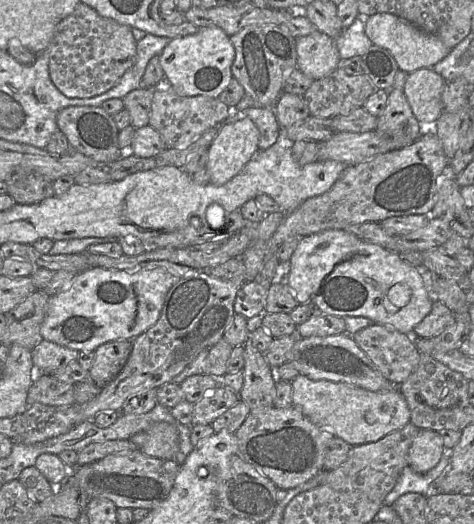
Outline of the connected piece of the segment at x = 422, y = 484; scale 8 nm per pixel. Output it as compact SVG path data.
M446 449L442 453L440 461L432 469L425 473L416 473L406 466L394 488L386 496L384 504L391 506L400 496L406 493L419 493L428 496L433 492L435 481L445 472L450 463L452 449Z

